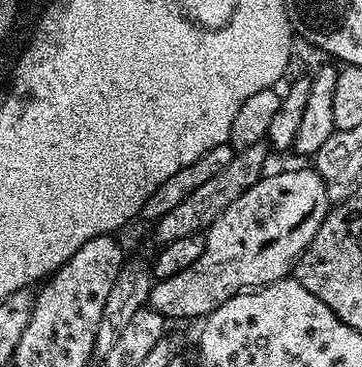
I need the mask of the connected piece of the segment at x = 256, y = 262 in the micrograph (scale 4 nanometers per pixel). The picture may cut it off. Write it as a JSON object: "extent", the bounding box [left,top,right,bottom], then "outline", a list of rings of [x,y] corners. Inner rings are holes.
{"extent":[149,167,328,321],"outline":[[[314,167],[295,168],[292,172],[281,173],[280,176],[264,175],[263,179],[245,190],[245,194],[241,194],[241,198],[237,198],[237,202],[233,202],[233,206],[229,206],[229,210],[225,210],[225,214],[221,214],[221,218],[217,218],[217,222],[213,222],[207,229],[205,250],[201,250],[201,258],[197,258],[197,262],[193,262],[189,270],[181,270],[181,274],[173,274],[173,278],[152,283],[149,307],[160,312],[168,321],[191,320],[194,316],[206,318],[230,296],[284,279],[317,234],[328,211],[326,186]]]}

